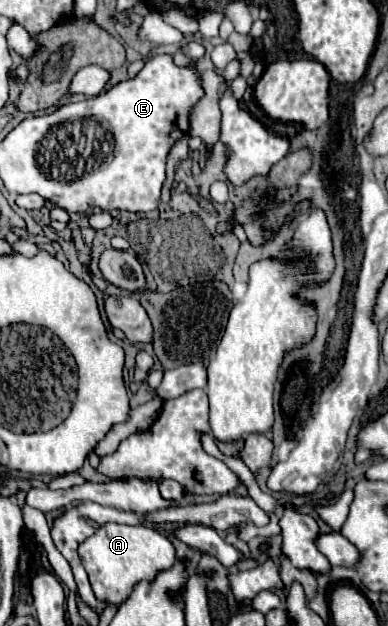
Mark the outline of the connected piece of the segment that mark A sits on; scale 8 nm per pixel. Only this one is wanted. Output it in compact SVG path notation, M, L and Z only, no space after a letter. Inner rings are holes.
M104 523L98 527L98 531L78 547L78 555L88 573L96 599L114 607L120 607L140 581L154 581L154 575L176 563L174 545L166 535L152 527L120 523Z

